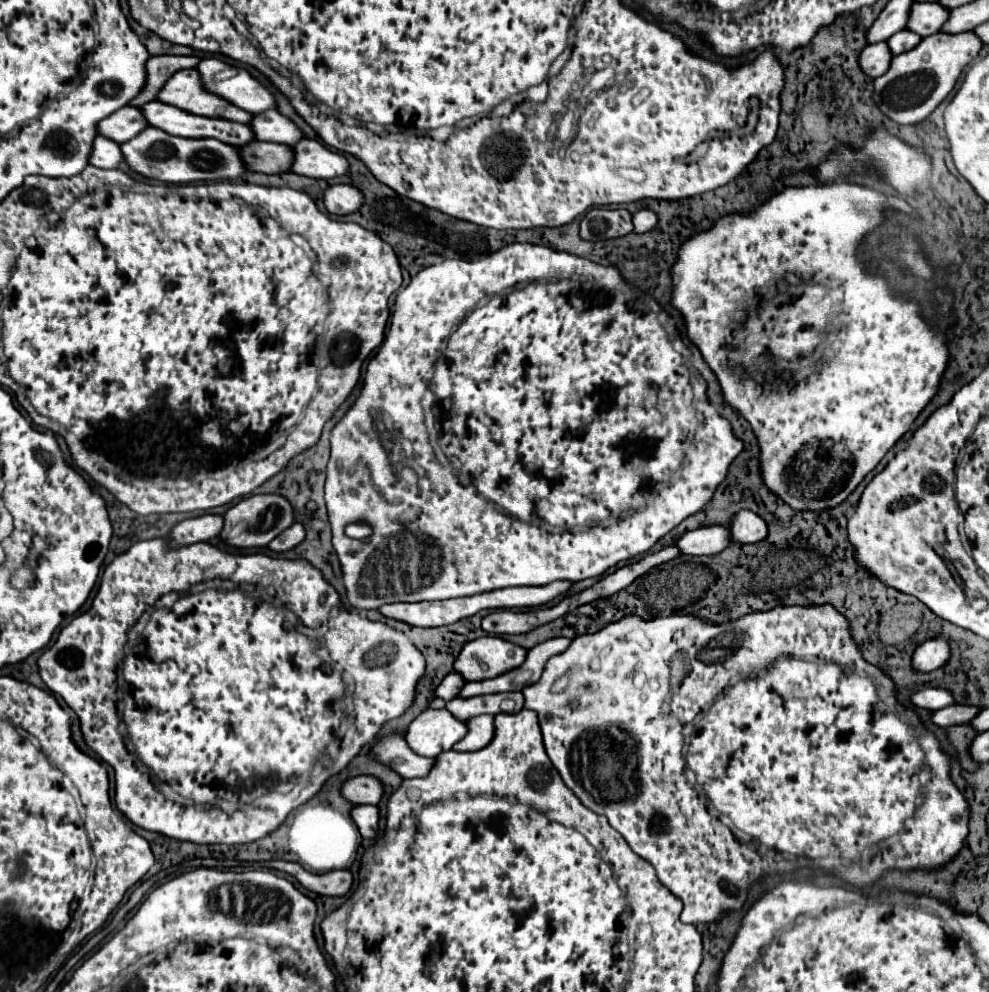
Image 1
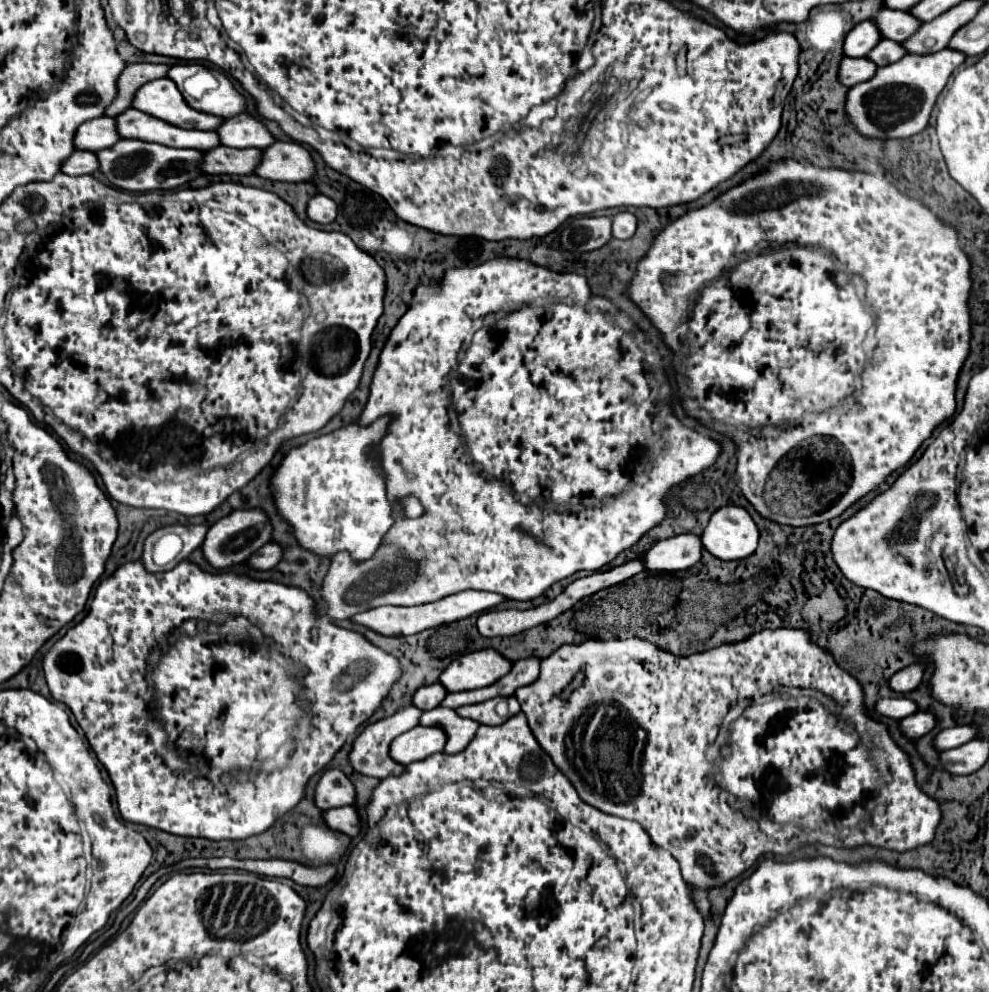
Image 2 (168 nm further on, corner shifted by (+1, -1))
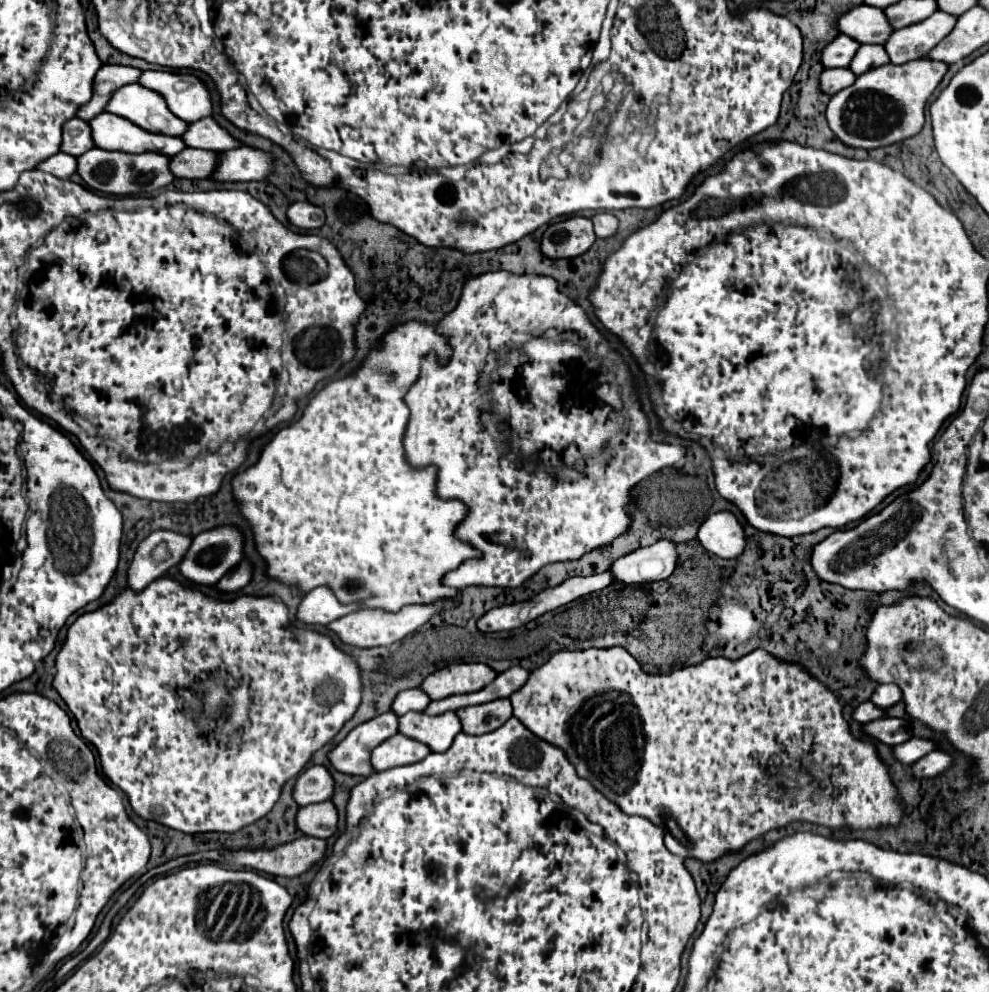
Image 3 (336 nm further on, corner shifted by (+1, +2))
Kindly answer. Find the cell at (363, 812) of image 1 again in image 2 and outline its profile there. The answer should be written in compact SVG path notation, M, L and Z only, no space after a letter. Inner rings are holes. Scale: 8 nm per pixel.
M344 806L344 808L332 808L322 812L324 824L330 830L342 832L346 836L356 836L360 832L360 822L358 822L358 812L354 806Z

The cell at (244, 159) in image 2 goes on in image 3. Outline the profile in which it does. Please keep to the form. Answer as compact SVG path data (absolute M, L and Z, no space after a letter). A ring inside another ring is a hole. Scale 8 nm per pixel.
M186 149L180 151L180 155L172 157L172 173L176 177L186 179L206 179L208 175L214 173L218 159L220 159L218 151Z

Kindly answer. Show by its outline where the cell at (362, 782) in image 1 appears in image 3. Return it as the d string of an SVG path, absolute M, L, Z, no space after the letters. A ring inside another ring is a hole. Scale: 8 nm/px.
M324 765L308 767L304 773L298 775L294 787L294 801L300 807L328 801L332 799L332 795L334 795L334 777Z

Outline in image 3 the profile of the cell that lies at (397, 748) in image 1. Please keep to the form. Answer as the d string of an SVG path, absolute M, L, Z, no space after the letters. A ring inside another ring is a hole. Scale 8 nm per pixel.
M388 711L384 715L378 715L358 727L354 727L344 741L338 743L336 749L330 751L328 759L336 771L348 773L348 775L360 775L370 777L376 773L376 769L370 763L370 753L374 747L378 747L382 741L398 733L398 715L394 711Z

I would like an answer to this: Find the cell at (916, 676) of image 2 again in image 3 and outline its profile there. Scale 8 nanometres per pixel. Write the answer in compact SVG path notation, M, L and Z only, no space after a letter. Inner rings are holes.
M882 683L882 685L876 687L876 691L874 691L874 695L870 699L878 707L888 709L888 707L892 707L894 703L898 703L902 699L902 691L900 691L900 687L896 683Z

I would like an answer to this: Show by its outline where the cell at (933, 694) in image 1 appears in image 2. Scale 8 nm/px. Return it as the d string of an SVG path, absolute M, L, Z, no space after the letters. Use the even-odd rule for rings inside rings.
M880 698L880 702L876 702L874 710L880 716L902 720L902 718L918 712L918 706L908 698Z

